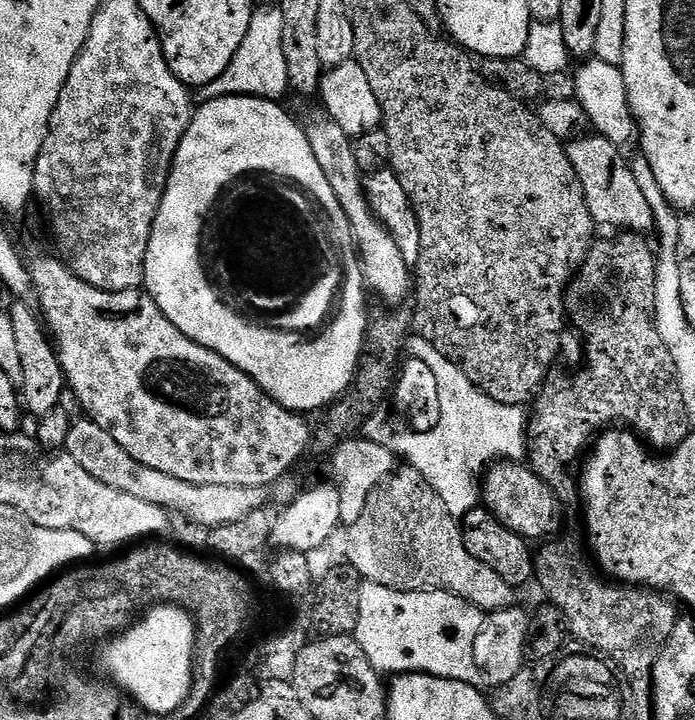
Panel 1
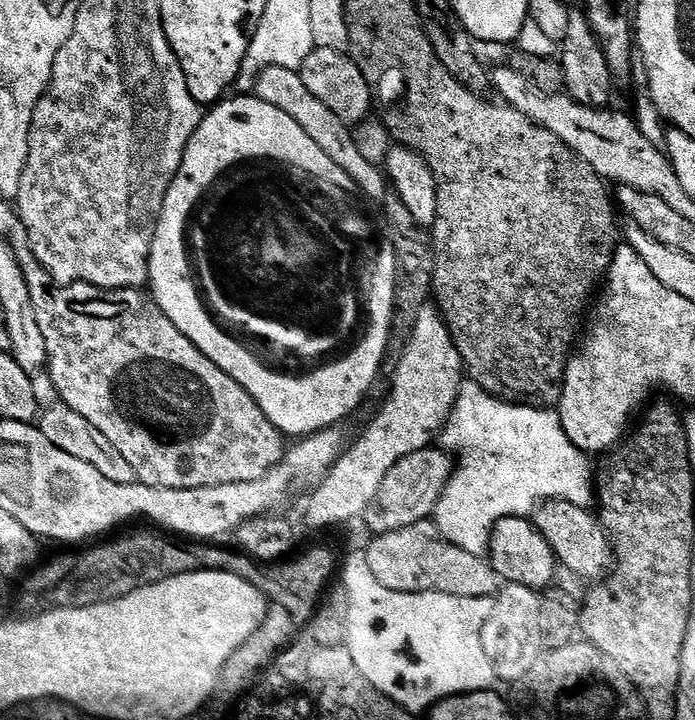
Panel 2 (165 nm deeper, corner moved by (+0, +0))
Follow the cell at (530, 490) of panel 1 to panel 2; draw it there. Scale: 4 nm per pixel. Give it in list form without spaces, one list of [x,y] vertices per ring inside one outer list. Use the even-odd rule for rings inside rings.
[[[546,500],[531,513],[530,520],[556,555],[561,569],[569,568],[587,582],[596,582],[608,575],[612,559],[612,545],[597,517],[588,508],[579,508],[565,500]]]

